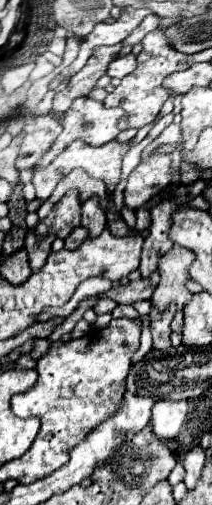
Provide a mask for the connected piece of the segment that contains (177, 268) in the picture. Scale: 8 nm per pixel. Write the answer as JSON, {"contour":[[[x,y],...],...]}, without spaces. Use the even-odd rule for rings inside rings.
{"contour":[[[173,245],[173,249],[159,259],[161,281],[151,297],[151,303],[155,303],[159,309],[165,309],[169,303],[175,303],[179,307],[179,315],[175,315],[175,319],[171,321],[171,331],[181,329],[181,311],[193,297],[185,287],[185,281],[189,279],[187,267],[193,263],[193,259],[193,251],[179,245]]]}

